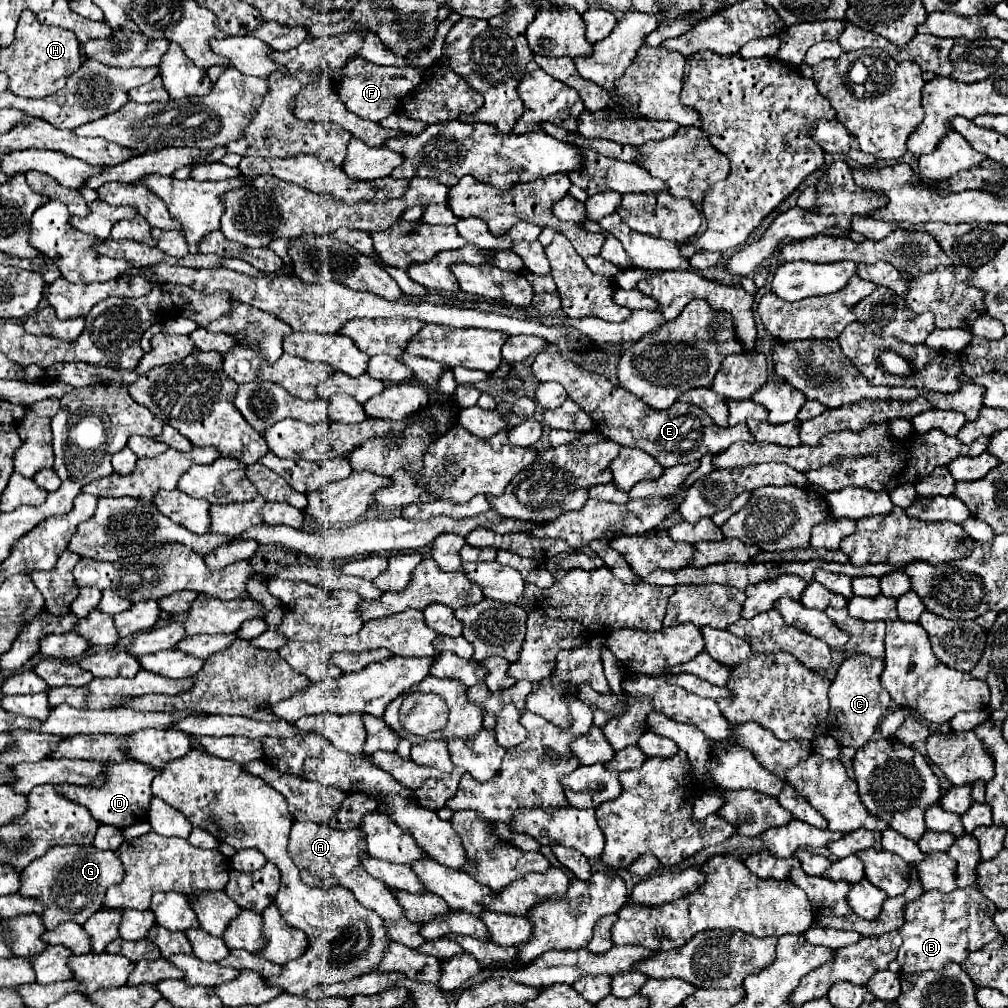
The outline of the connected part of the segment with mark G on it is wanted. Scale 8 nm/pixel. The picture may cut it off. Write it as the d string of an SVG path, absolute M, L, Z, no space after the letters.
M94 845L86 847L50 847L50 851L34 859L22 871L22 887L20 893L24 897L40 899L48 909L40 915L46 929L54 929L58 923L74 921L78 925L86 923L90 915L94 915L102 907L102 899L108 887L120 883L124 879L124 865L114 851L102 851Z

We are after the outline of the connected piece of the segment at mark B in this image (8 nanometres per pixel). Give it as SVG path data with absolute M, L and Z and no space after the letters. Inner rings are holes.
M976 887L956 889L952 893L940 893L940 891L926 891L920 899L906 905L904 911L904 925L900 929L900 935L904 939L902 947L898 949L898 963L904 973L918 973L918 971L940 971L948 961L962 963L972 951L982 949L986 943L998 937L998 929L994 925L994 913L996 907L990 903Z

